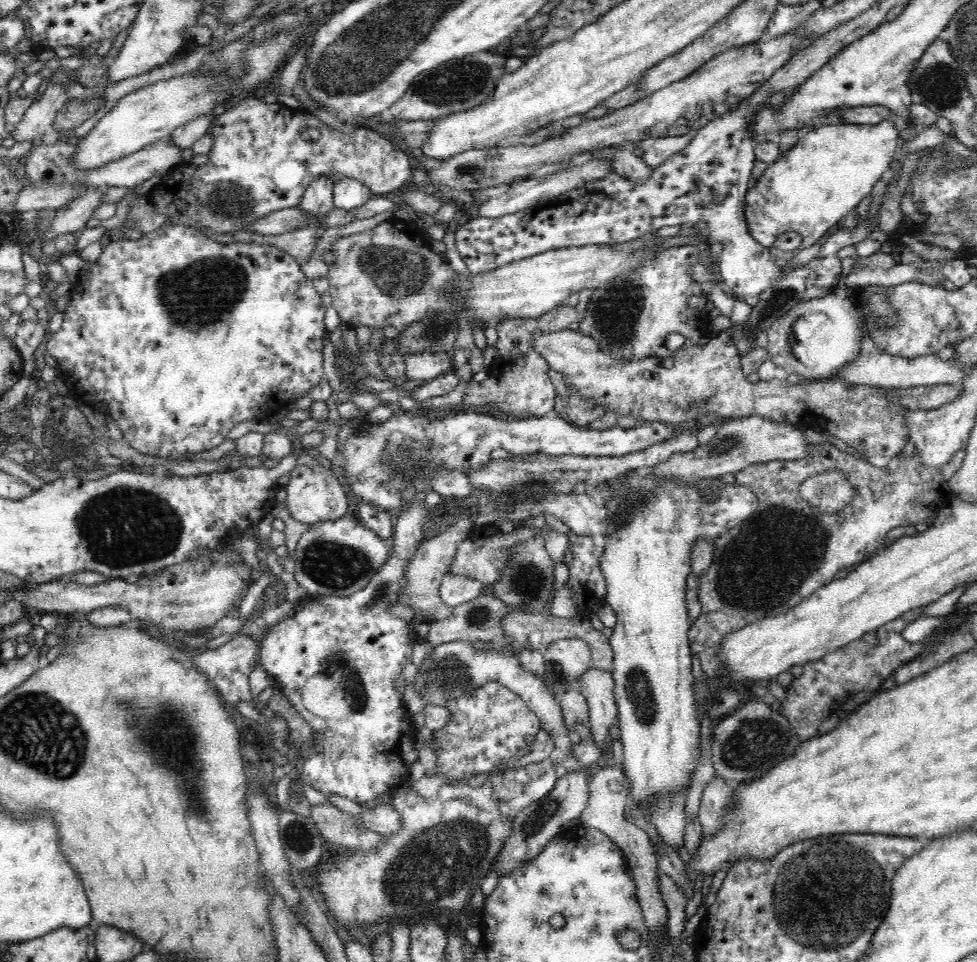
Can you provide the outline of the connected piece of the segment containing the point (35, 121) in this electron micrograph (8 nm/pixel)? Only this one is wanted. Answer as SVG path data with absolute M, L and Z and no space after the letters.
M45 81L43 88L36 95L32 106L24 114L24 120L14 126L9 143L41 142L44 132L53 130L56 113L69 101L66 88L60 84Z

